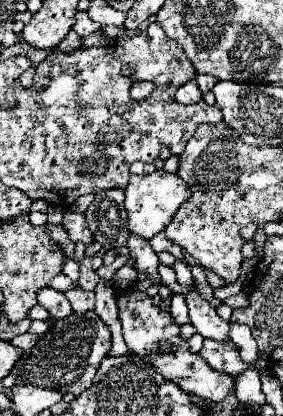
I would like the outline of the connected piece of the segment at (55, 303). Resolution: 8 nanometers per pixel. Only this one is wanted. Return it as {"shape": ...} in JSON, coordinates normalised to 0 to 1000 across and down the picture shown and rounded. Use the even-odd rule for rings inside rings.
{"shape":[[[152,690],[145,700],[131,700],[131,728],[166,743],[187,767],[230,767],[244,752],[258,752],[237,714],[180,690]]]}

